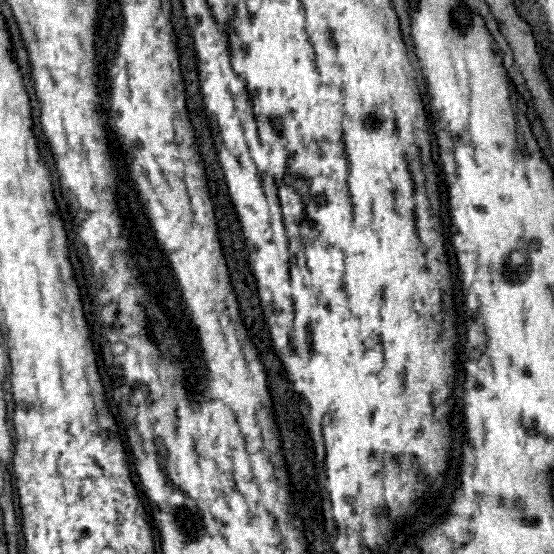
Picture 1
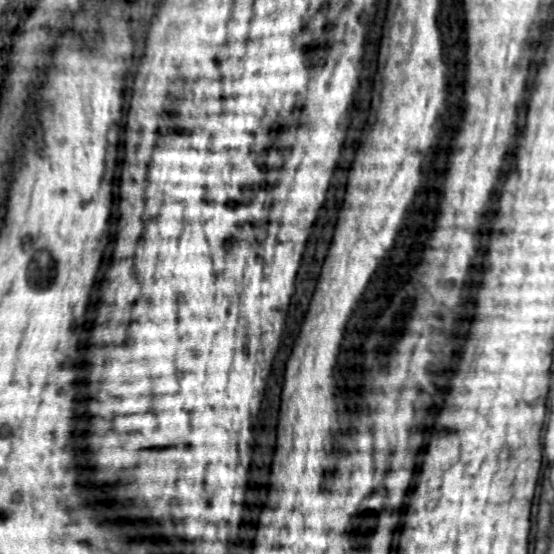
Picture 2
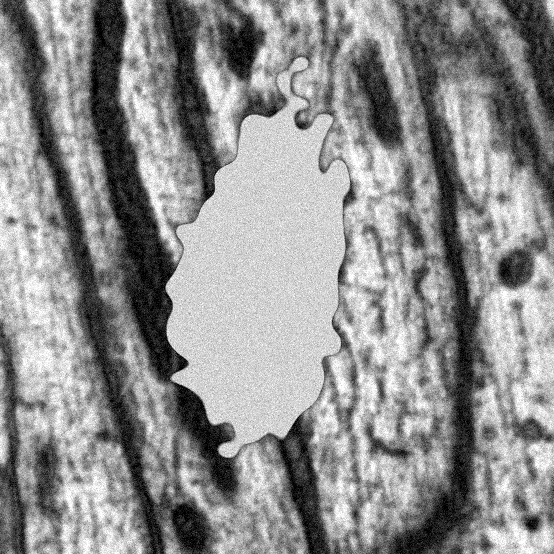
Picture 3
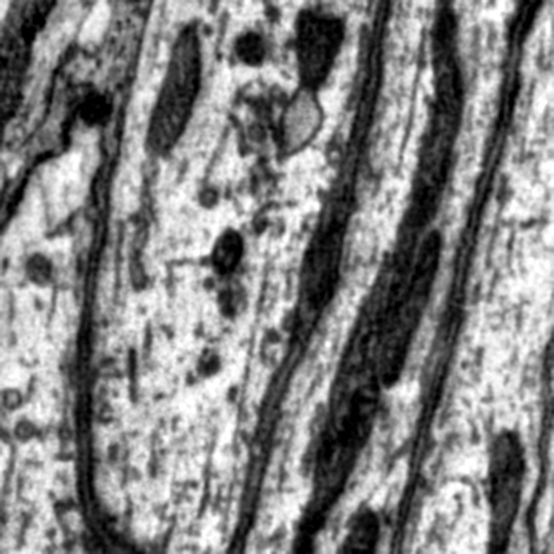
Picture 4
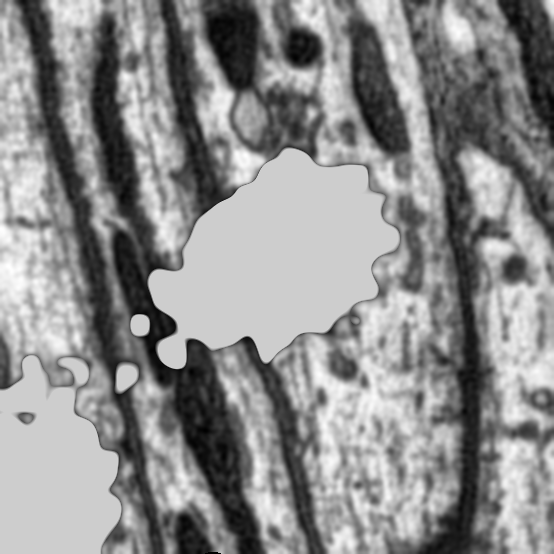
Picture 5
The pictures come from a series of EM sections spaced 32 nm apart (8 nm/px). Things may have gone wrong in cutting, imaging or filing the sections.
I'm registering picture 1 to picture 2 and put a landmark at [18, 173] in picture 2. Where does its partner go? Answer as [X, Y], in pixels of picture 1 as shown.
[545, 179]

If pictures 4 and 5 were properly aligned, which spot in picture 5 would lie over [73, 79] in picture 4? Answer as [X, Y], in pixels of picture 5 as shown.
[480, 79]

